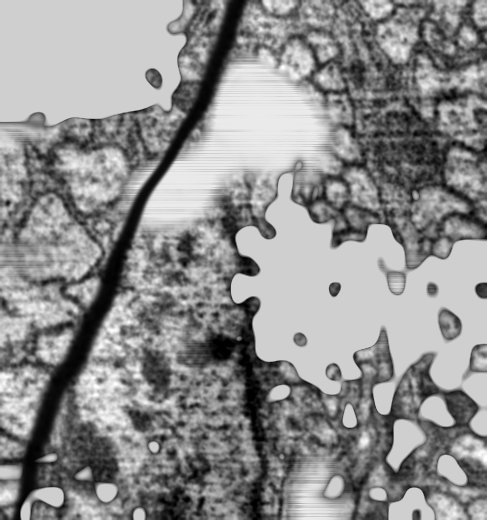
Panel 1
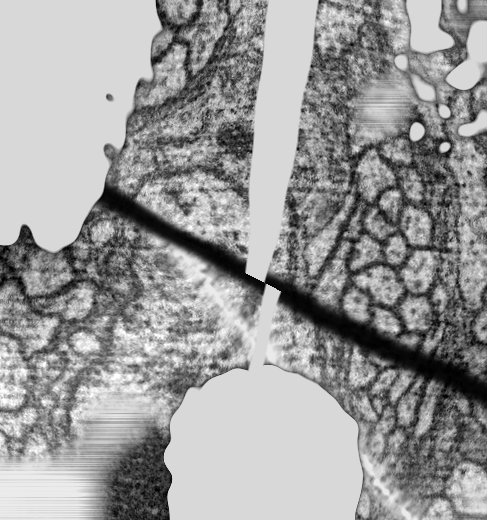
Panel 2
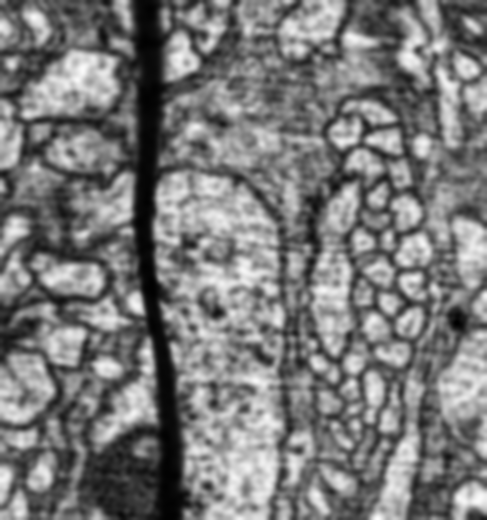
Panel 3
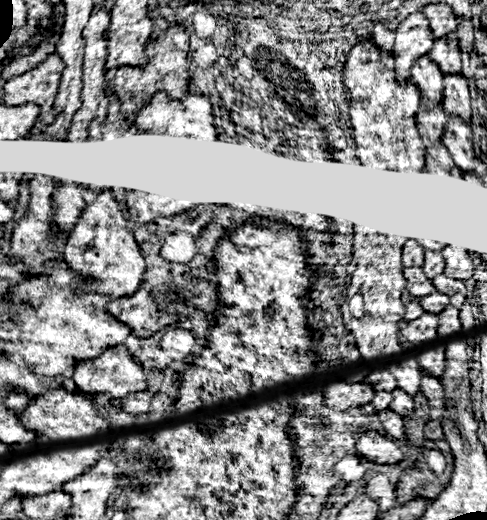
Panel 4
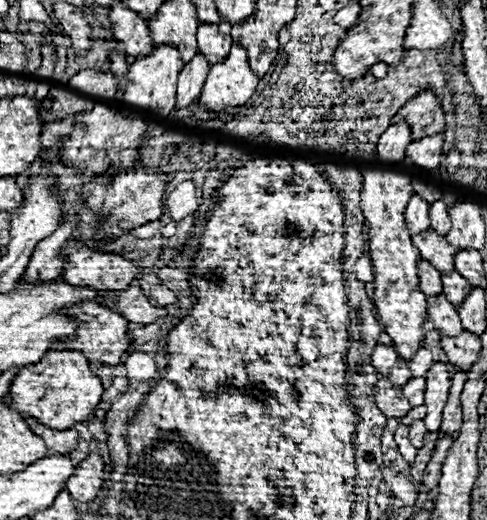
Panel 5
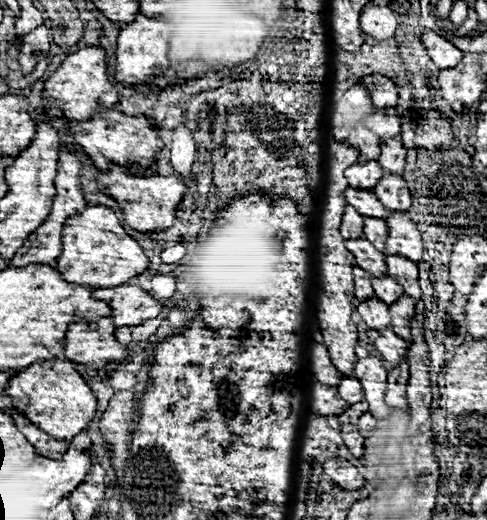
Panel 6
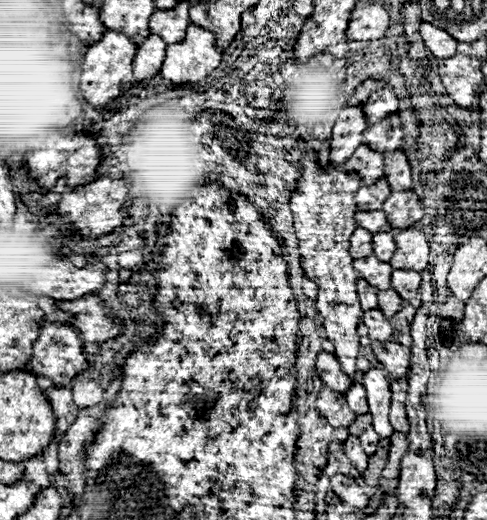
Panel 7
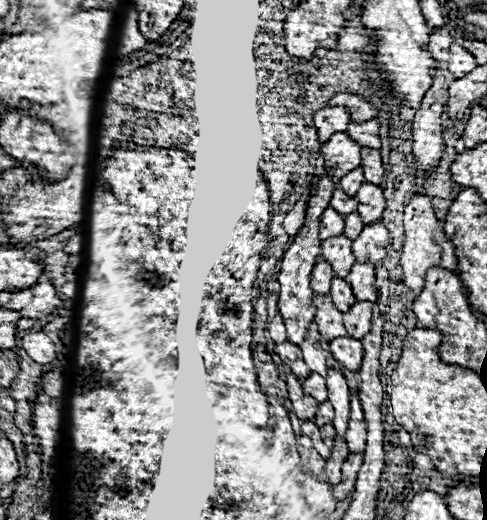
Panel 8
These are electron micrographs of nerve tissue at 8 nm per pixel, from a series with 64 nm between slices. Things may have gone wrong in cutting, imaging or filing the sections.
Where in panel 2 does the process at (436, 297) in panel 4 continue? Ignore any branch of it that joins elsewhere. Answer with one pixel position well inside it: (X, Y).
(389, 329)

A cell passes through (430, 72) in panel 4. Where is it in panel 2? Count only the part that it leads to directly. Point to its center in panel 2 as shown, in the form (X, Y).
(372, 173)

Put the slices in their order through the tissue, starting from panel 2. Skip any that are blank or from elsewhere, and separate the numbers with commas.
2, 8, 3, 5, 7, 6, 1, 4

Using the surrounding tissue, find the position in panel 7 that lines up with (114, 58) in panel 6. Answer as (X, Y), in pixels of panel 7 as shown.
(82, 69)

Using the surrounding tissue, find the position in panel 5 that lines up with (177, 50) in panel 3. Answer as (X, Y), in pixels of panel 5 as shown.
(234, 76)

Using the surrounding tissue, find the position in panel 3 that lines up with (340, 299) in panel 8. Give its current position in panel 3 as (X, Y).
(386, 311)

